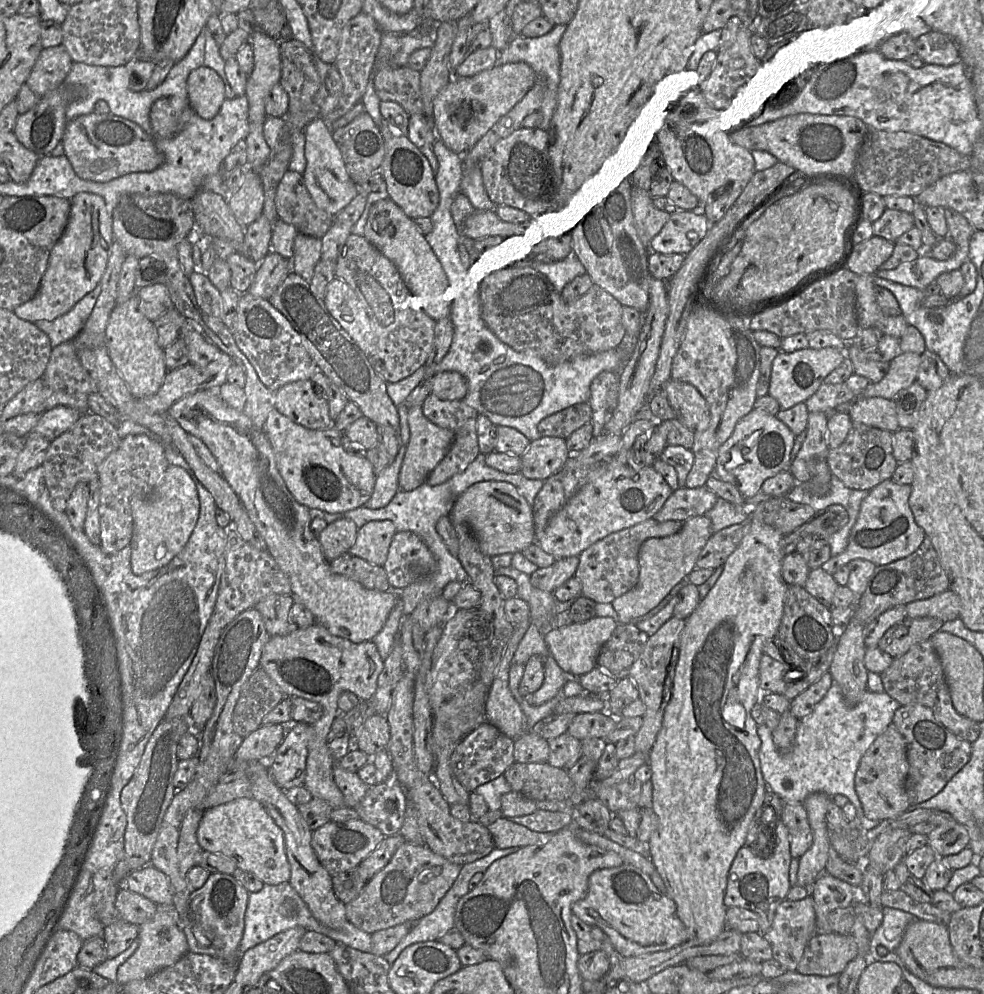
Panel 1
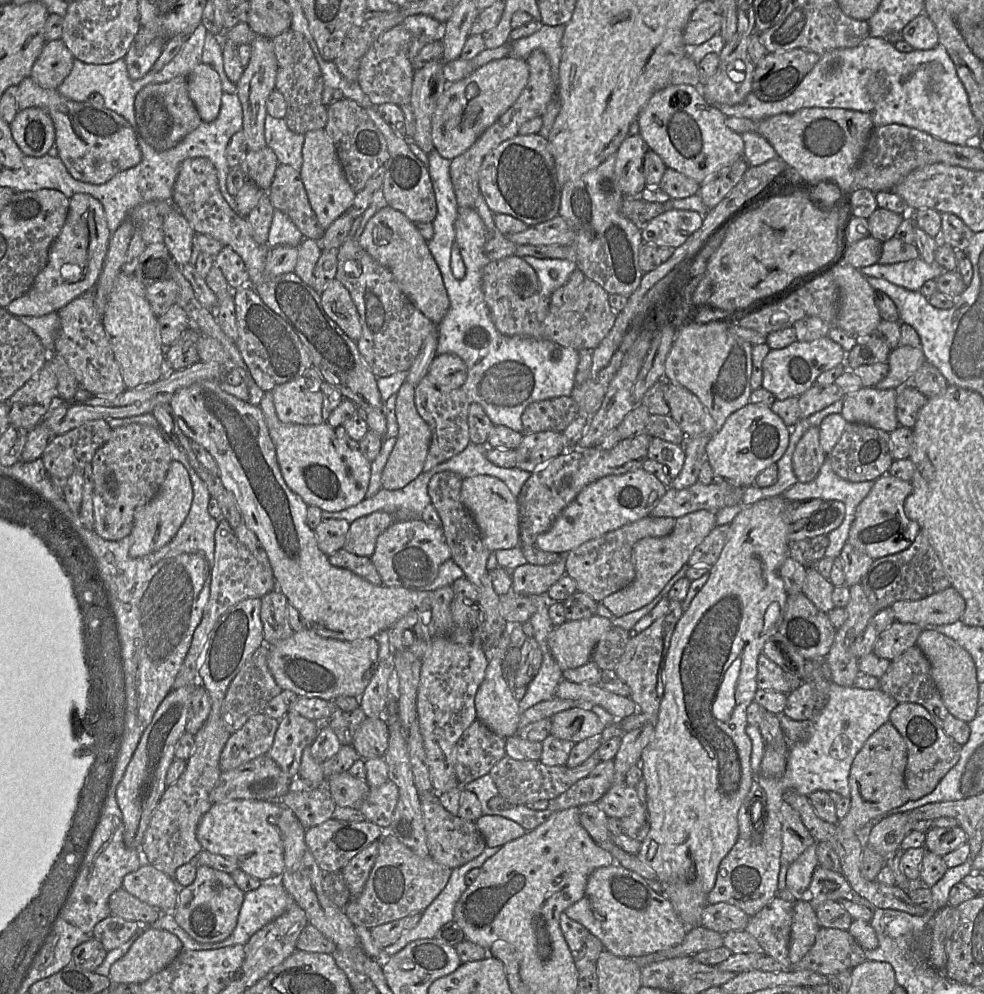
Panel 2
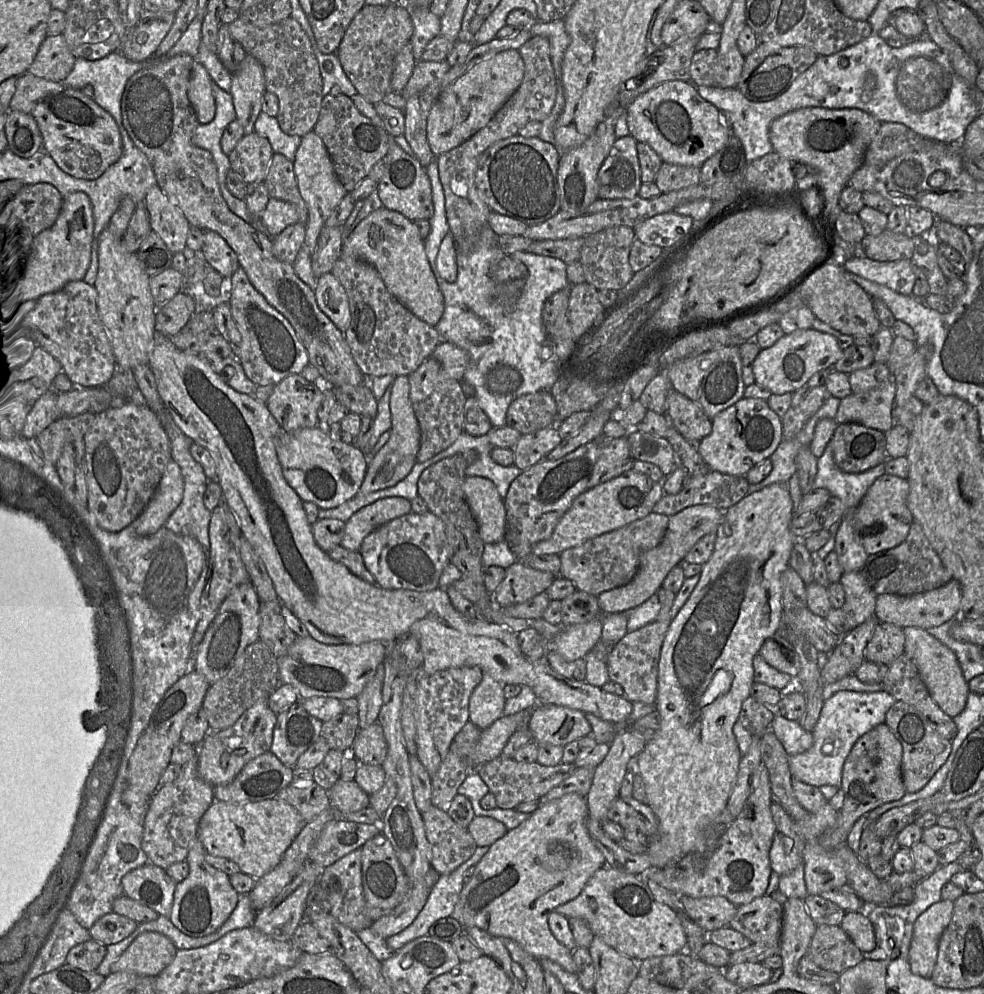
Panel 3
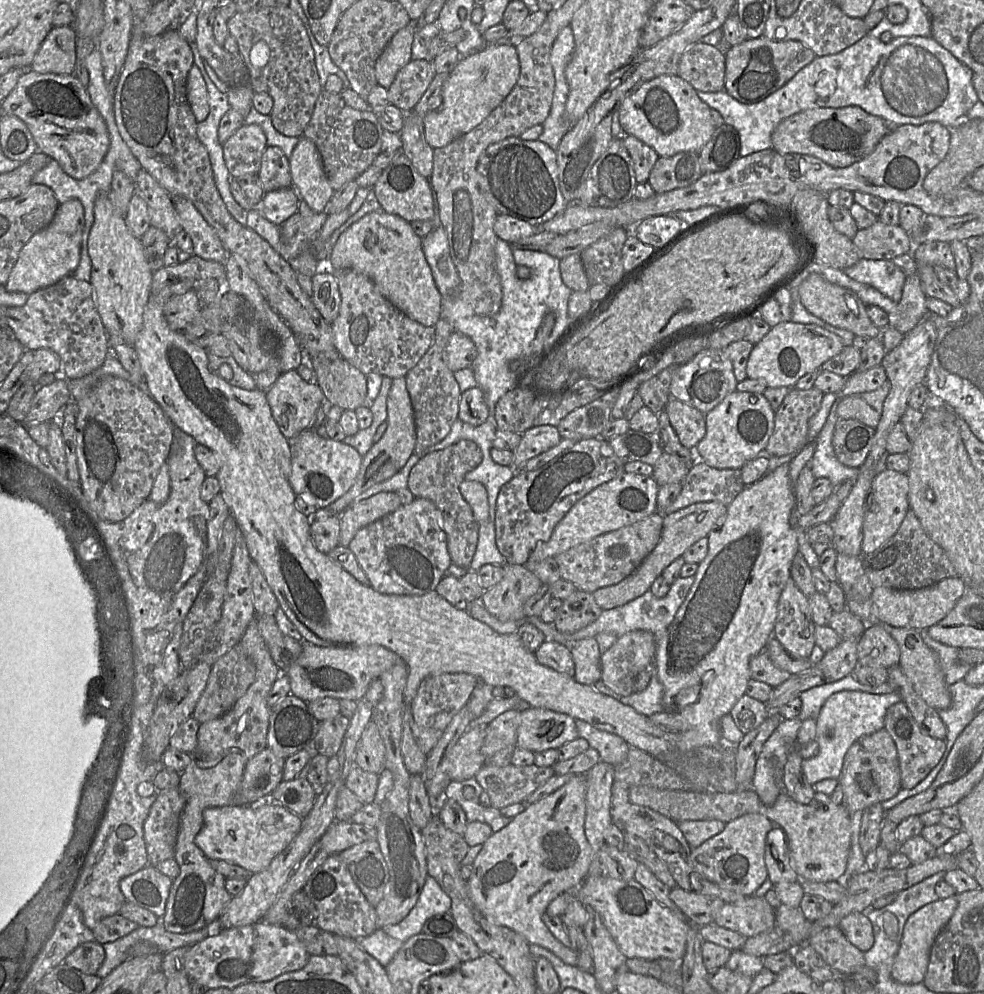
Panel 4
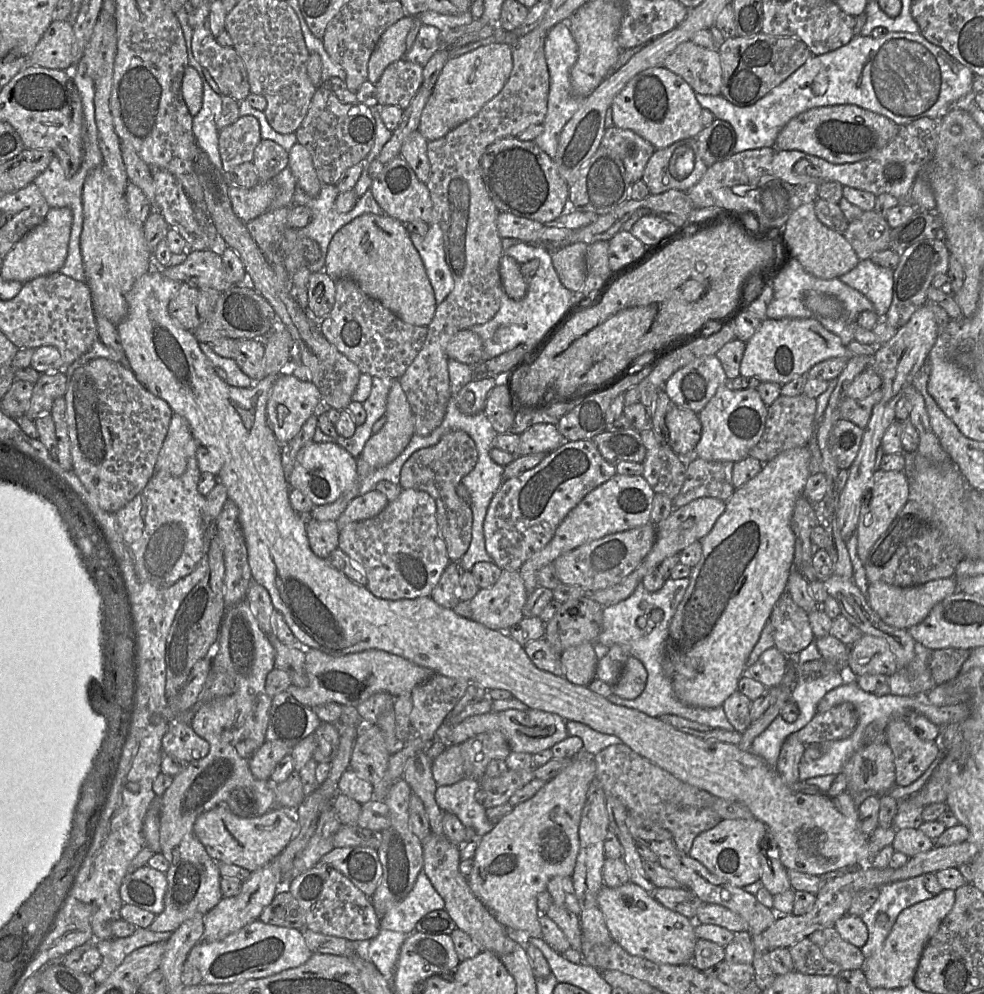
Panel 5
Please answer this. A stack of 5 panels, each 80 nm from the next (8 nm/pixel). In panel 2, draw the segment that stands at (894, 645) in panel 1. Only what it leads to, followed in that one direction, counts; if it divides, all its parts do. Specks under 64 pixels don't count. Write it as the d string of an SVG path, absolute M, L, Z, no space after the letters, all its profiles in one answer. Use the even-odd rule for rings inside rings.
M895 621L879 634L872 652L880 658L892 661L916 645L924 628L914 623Z

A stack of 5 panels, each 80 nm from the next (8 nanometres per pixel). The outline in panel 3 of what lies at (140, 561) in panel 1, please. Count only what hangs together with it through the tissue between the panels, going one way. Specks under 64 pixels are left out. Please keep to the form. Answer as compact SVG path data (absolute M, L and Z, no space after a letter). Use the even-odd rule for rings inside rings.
M170 460L162 474L157 489L139 516L133 528L139 536L156 533L182 501L184 481L179 465Z

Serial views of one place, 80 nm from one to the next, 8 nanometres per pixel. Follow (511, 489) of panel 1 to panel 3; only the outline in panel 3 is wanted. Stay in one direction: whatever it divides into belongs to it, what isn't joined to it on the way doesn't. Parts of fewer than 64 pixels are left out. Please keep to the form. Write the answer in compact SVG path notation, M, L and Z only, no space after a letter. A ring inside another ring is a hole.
M480 476L465 477L462 490L485 544L504 541L506 509L496 485Z

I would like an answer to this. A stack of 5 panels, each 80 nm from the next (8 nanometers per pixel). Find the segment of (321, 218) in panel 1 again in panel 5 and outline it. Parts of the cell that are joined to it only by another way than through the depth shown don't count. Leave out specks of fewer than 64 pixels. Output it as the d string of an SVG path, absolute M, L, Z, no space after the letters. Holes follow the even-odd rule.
M262 139L254 150L253 163L260 181L272 181L288 166L288 152L271 140Z

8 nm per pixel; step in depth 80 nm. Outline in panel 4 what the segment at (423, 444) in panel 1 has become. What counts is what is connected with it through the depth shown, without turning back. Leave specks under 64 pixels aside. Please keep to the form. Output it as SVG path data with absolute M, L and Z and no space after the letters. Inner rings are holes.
M405 376L392 379L387 396L387 429L381 439L374 443L362 457L360 471L351 488L335 502L326 507L332 515L339 515L346 510L354 499L371 486L384 482L399 472L413 454L416 444L416 425L414 410L406 387Z

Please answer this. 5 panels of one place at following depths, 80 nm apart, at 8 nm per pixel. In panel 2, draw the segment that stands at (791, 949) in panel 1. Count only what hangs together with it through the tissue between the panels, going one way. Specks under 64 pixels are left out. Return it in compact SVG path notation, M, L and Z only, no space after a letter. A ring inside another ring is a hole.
M774 897L758 913L750 917L744 930L754 936L764 954L775 958L784 966L784 970L792 970L788 957L792 920L793 902Z

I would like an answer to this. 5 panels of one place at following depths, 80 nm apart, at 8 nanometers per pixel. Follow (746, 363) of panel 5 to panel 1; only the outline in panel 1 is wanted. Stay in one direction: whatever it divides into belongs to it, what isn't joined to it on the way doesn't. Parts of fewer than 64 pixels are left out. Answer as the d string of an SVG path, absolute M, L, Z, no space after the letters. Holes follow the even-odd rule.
M806 348L786 353L779 351L772 362L768 394L775 398L780 409L789 409L805 402L823 383L824 378L847 358L846 353L835 348Z

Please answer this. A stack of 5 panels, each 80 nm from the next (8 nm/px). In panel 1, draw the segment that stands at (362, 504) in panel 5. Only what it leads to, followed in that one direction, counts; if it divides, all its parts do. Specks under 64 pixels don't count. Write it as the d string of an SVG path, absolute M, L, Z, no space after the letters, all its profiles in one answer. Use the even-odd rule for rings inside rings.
M373 520L357 528L347 552L368 562L383 566L396 527L390 520Z

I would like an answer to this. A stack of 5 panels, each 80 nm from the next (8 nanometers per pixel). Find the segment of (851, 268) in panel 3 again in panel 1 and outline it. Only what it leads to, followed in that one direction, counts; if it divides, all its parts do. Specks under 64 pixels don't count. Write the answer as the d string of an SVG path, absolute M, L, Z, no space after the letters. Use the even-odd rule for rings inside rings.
M963 245L957 246L954 255L945 261L936 260L929 253L920 252L920 256L916 260L902 263L891 270L879 269L875 276L924 290L931 282L935 282L941 274L959 270L961 265L968 261L968 254L964 251Z

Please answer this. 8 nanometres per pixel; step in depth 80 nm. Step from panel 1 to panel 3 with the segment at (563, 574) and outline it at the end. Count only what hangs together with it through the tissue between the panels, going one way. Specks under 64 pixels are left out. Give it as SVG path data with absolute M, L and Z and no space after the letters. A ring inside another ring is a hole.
M515 562L505 569L505 577L492 593L493 600L499 609L523 603L530 598L546 592L556 576L550 572L540 571Z

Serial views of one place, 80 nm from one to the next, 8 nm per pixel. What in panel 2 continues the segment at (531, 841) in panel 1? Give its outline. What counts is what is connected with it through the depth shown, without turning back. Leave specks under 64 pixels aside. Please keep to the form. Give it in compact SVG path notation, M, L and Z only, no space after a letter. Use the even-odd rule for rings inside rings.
M482 815L475 823L487 847L501 847L527 833L518 823L495 815Z

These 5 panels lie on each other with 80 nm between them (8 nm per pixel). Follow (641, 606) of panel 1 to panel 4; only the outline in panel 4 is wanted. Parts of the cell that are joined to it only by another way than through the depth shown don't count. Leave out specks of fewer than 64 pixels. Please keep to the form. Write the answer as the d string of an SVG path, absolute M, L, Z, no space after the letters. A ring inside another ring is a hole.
M697 502L673 513L663 516L661 538L656 547L642 561L639 567L621 582L600 588L592 593L596 603L603 610L613 609L642 596L654 580L660 576L663 570L675 559L682 557L683 553L699 539L707 537L725 517L727 506L717 502Z

